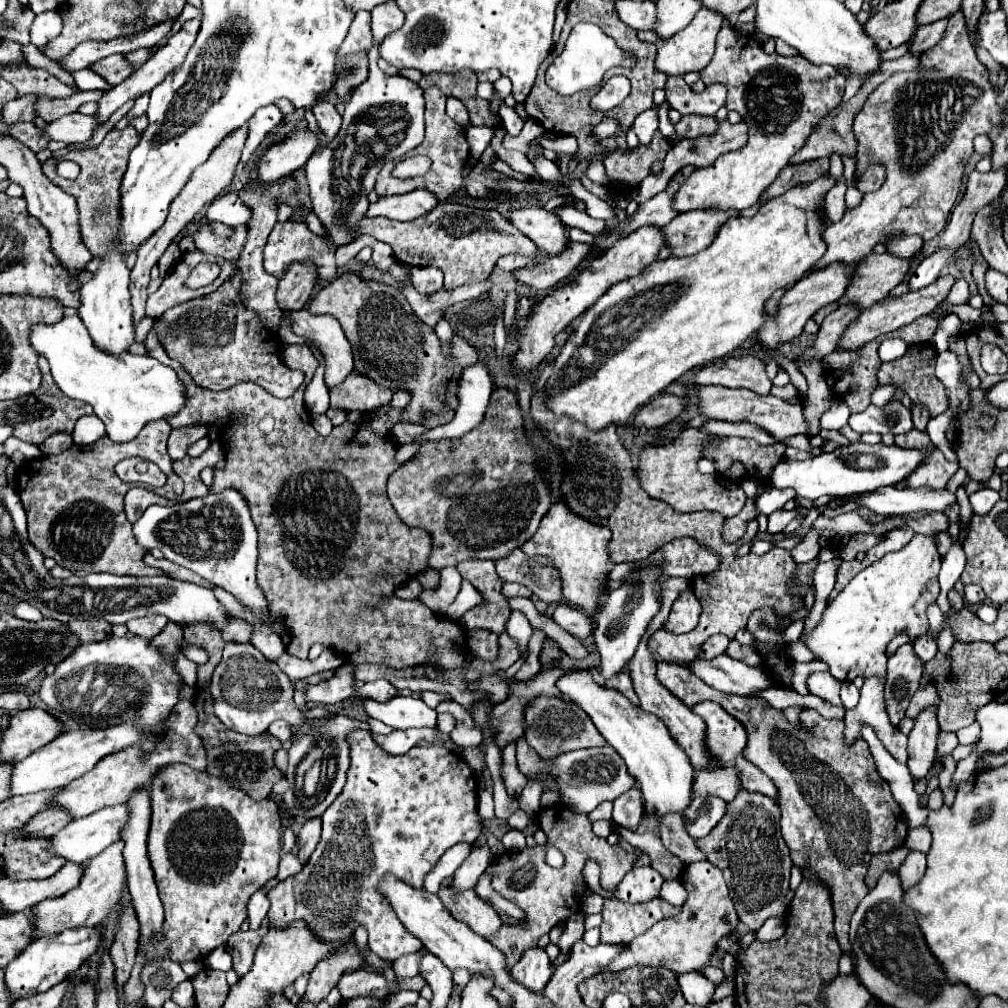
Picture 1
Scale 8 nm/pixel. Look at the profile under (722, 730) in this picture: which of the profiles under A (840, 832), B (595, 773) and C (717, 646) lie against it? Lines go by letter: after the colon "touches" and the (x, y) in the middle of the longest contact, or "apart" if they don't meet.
A: touches (730, 714)
B: apart
C: apart

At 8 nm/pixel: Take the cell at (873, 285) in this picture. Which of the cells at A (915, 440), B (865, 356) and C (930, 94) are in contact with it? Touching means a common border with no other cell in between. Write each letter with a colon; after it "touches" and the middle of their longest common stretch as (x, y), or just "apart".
A: apart
B: apart
C: touches (864, 257)

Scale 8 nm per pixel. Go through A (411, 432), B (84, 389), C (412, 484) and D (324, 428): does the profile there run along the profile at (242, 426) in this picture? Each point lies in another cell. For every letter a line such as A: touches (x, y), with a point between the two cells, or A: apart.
A: touches (393, 440)
B: touches (179, 410)
C: touches (402, 519)
D: touches (314, 428)

